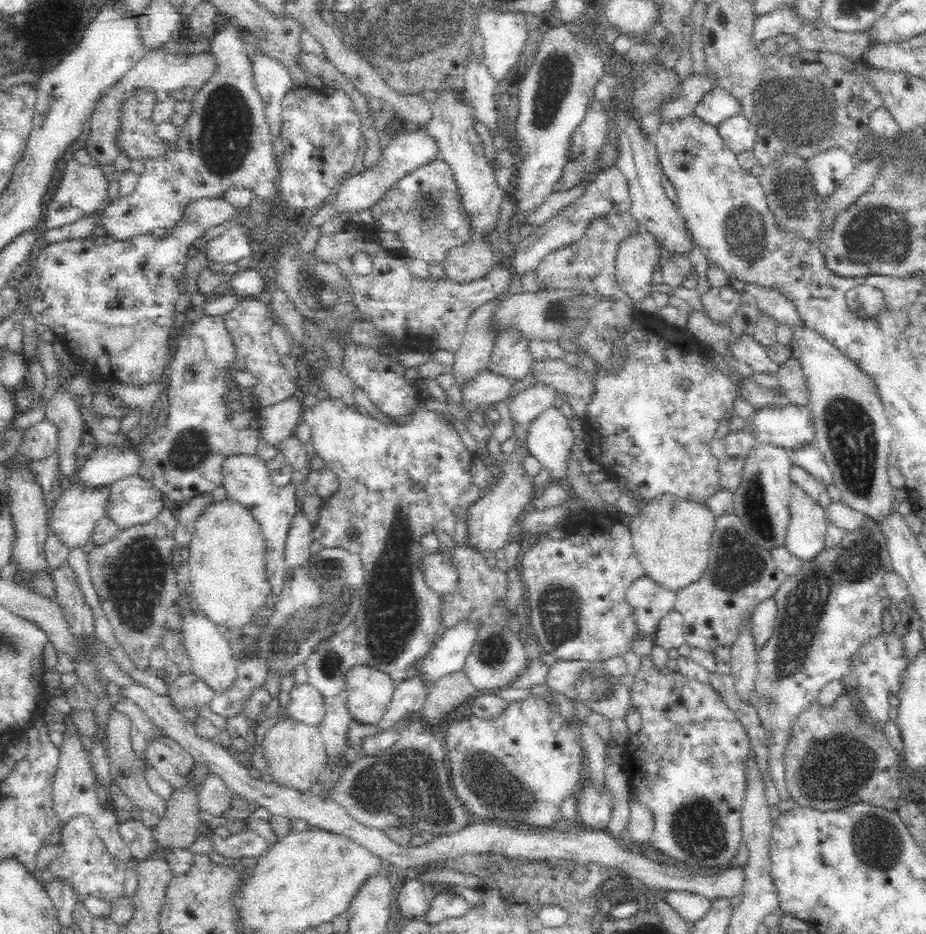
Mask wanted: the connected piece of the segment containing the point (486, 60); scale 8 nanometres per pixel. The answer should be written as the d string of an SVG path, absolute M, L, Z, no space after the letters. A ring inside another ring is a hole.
M486 12L478 15L479 32L483 37L482 64L496 84L504 84L504 78L521 60L530 26L522 14Z

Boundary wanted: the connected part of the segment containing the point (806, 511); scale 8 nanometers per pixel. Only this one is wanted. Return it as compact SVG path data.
M793 485L788 514L790 518L782 546L802 563L812 560L825 547L826 528L829 524L824 509Z

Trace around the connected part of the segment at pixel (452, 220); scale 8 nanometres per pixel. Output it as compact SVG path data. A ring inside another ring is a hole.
M439 156L408 173L369 209L377 228L397 233L408 256L425 263L442 262L450 248L469 239L468 219L462 213L452 169Z

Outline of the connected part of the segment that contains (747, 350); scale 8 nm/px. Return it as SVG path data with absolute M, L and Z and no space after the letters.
M741 334L733 345L730 343L730 350L732 355L738 361L745 362L754 371L754 374L777 375L782 370L780 365L772 362L767 356L767 350L763 350L749 335Z

